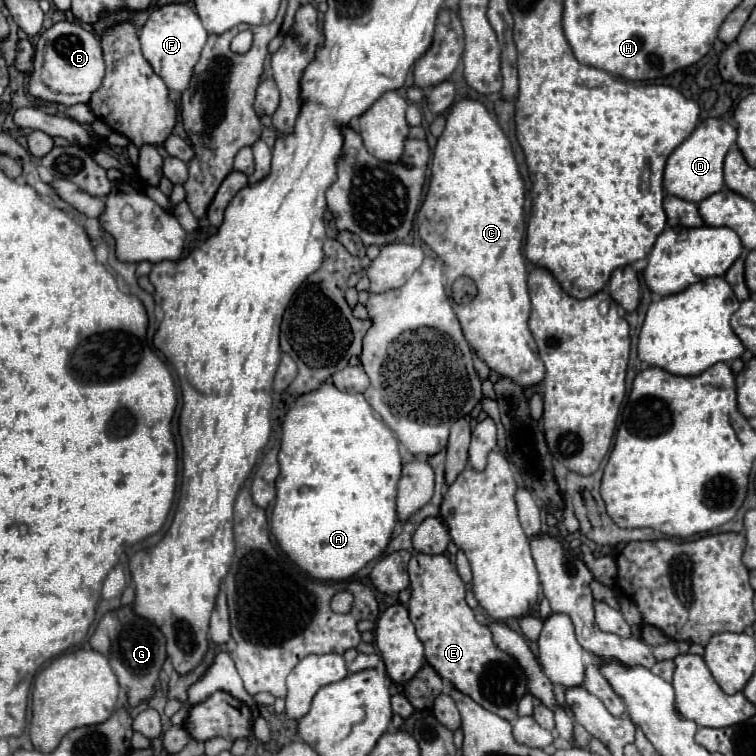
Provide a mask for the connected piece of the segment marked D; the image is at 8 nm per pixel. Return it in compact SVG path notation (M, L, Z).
M720 118L702 120L696 126L696 130L668 156L664 168L666 192L682 200L690 200L694 204L702 202L706 196L712 196L714 192L720 192L724 188L724 178L722 178L724 156L734 142L736 142L736 130L728 122Z

